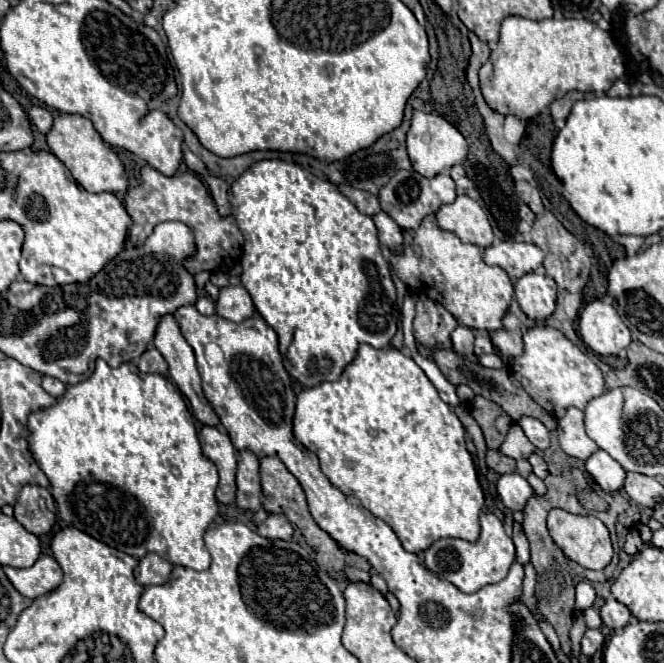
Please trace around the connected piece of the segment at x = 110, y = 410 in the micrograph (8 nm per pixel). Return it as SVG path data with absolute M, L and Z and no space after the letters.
M96 359L96 369L86 381L68 385L64 395L56 401L56 405L30 413L28 431L30 431L30 435L28 435L30 451L34 455L34 461L38 463L38 467L44 471L44 475L50 481L50 487L52 487L50 493L58 505L58 513L64 523L76 527L78 531L86 531L90 537L94 537L122 553L128 553L136 559L144 557L146 553L158 553L172 565L184 565L184 567L190 567L196 571L204 571L210 567L210 553L204 545L204 531L218 513L218 503L214 497L214 491L218 485L218 473L216 473L216 465L210 459L206 459L202 453L192 413L188 411L178 389L166 377L140 373L134 363L122 363L120 367L112 369L112 367L108 367L108 363L104 359Z

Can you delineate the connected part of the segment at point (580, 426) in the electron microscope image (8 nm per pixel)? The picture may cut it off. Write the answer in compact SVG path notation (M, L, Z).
M570 407L558 421L558 439L568 455L584 461L598 451L598 445L584 431L584 413L576 407Z

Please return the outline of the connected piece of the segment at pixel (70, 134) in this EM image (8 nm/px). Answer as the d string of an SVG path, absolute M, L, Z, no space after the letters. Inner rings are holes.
M62 113L54 119L50 133L46 135L50 151L68 167L72 177L90 193L124 193L128 189L128 177L118 153L104 143L88 117Z

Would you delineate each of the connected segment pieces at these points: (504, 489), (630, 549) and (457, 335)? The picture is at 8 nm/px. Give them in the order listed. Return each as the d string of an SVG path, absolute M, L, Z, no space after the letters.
M518 473L500 475L496 487L498 487L498 495L500 495L504 507L508 507L512 511L522 511L526 501L534 495L534 489L526 481L526 477L522 477Z
M632 527L632 529L630 529L630 533L628 533L628 537L626 537L624 551L626 551L628 555L634 555L634 553L638 553L642 547L644 547L644 541L640 539L638 529L636 529L636 527Z
M458 325L452 331L452 347L460 355L470 355L472 347L474 347L474 331L464 325Z

